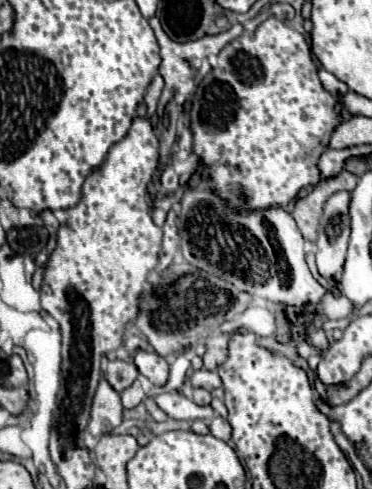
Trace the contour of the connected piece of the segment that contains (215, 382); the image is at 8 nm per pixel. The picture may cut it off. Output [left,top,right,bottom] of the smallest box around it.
[191,370,221,390]

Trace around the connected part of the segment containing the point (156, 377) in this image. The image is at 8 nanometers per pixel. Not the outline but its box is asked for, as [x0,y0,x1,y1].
[135,352,169,386]

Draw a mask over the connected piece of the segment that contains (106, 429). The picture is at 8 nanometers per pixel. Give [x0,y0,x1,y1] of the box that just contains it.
[87,376,123,436]

